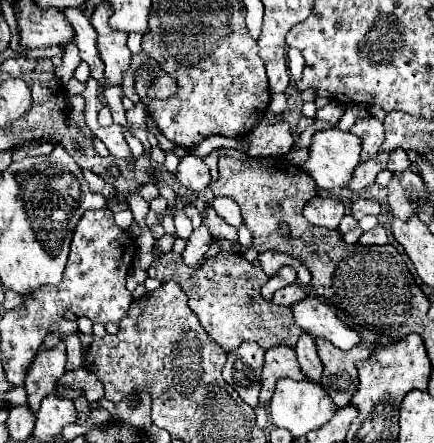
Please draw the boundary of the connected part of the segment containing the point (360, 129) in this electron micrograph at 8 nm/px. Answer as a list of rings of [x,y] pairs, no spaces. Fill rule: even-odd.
[[[364,117],[364,119],[358,119],[352,129],[350,129],[354,135],[358,135],[362,139],[362,161],[368,161],[376,155],[376,151],[380,149],[382,141],[384,141],[384,125],[382,121],[378,121],[376,117]]]

